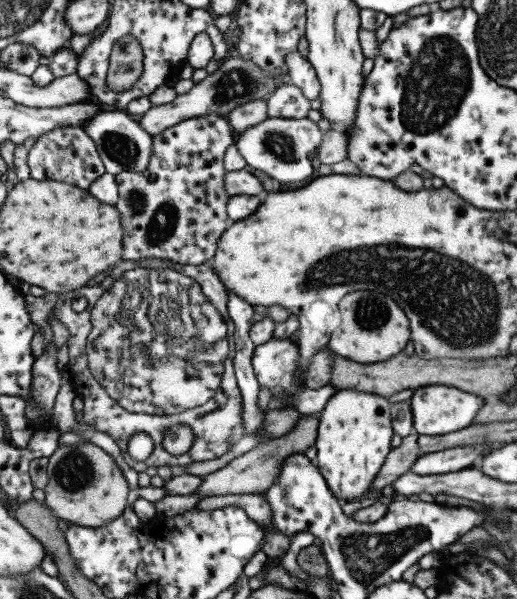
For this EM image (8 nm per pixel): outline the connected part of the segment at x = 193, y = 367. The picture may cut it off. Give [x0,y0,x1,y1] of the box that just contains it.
[48,258,244,474]

